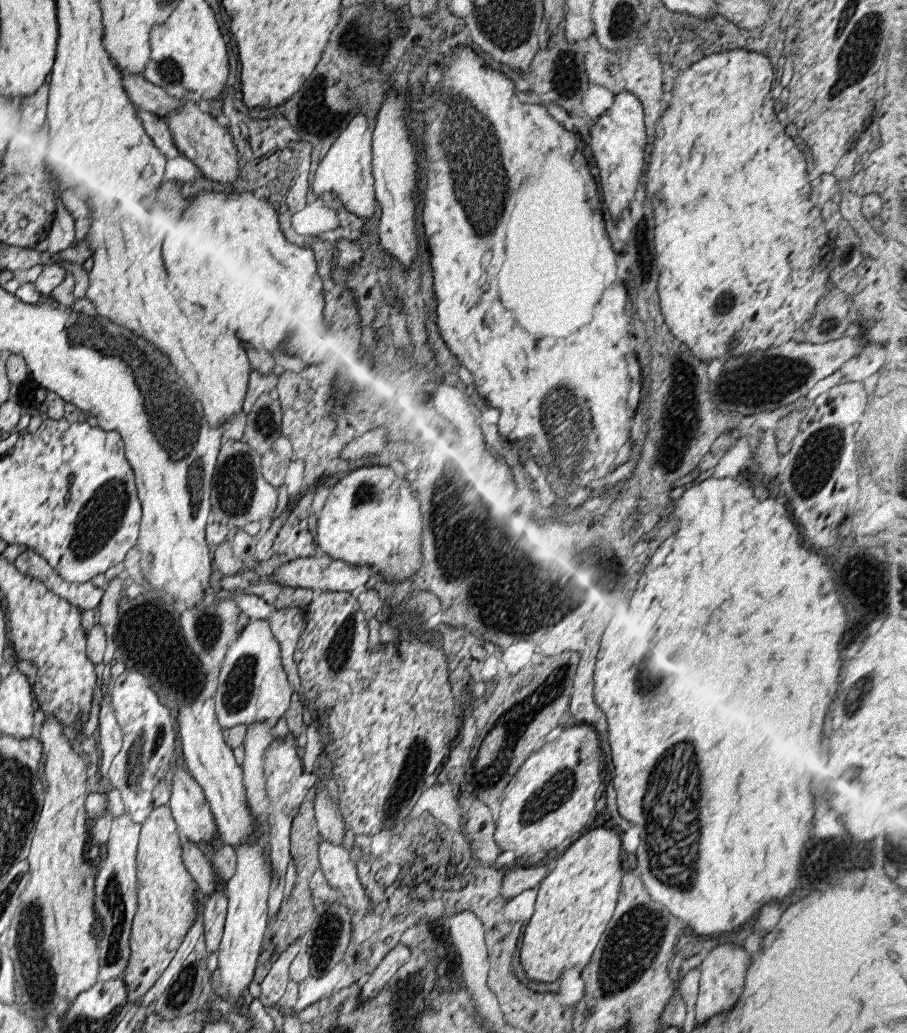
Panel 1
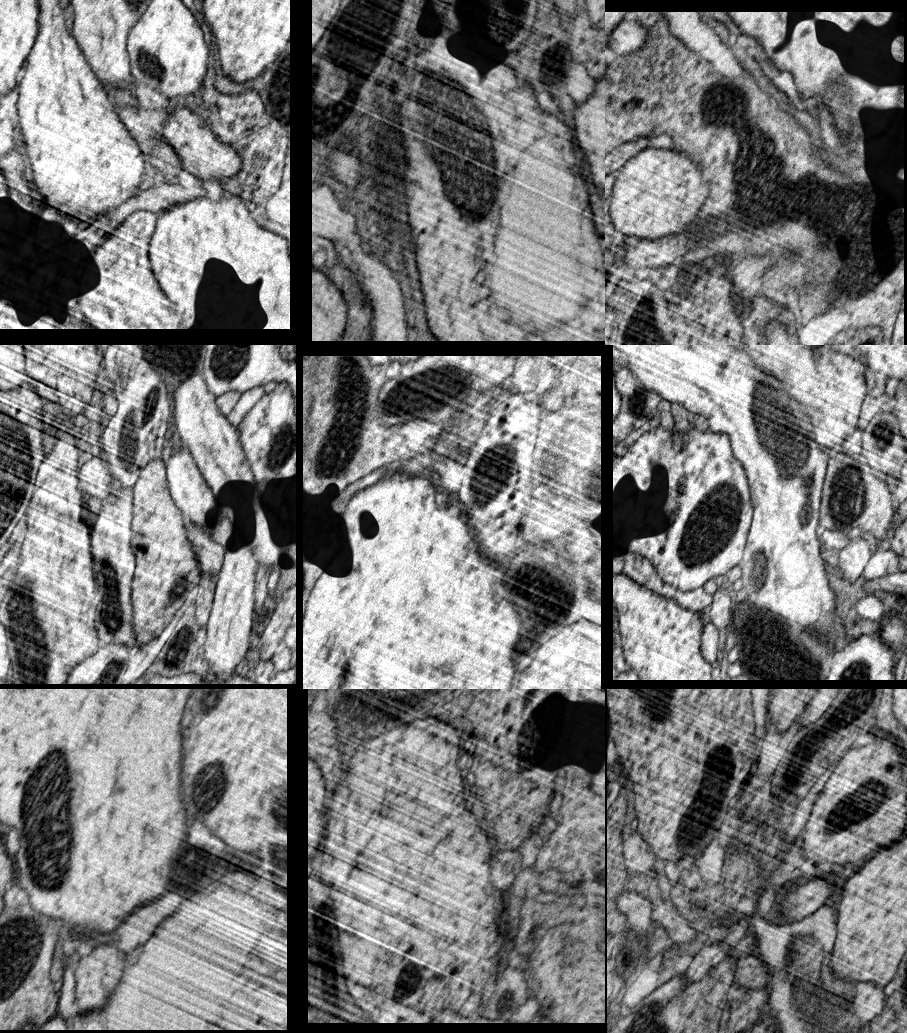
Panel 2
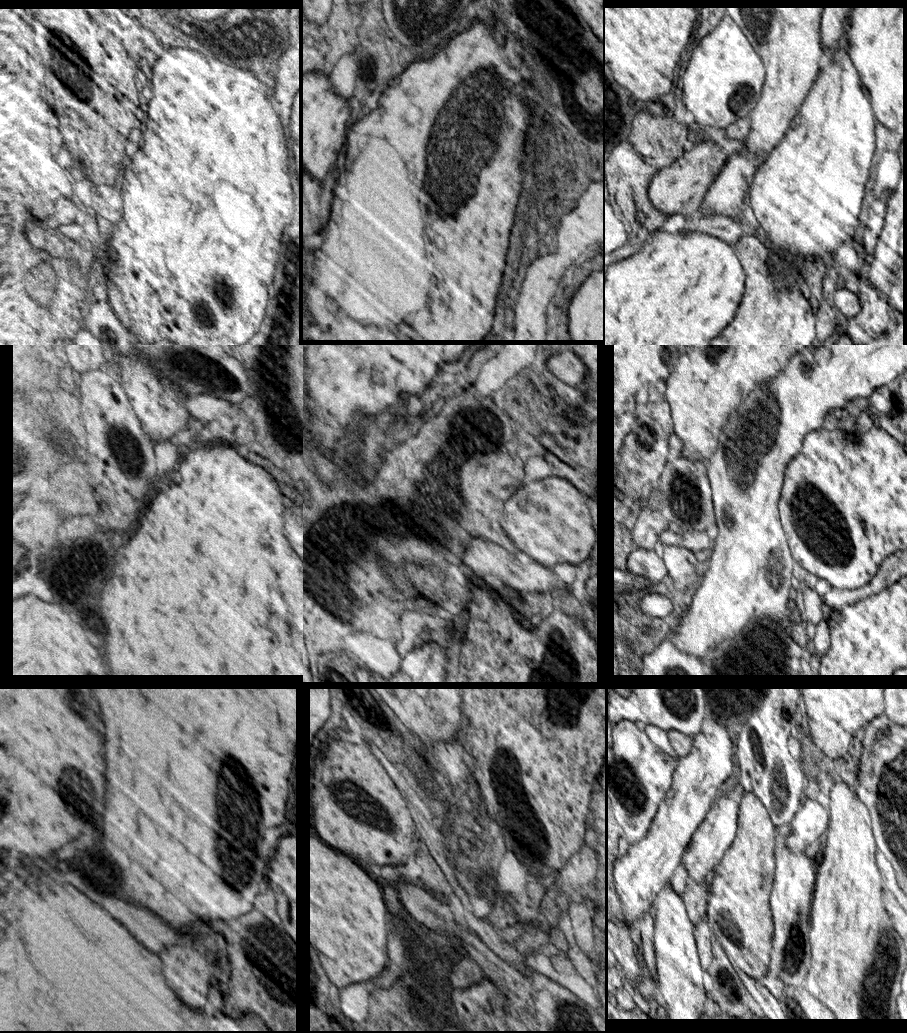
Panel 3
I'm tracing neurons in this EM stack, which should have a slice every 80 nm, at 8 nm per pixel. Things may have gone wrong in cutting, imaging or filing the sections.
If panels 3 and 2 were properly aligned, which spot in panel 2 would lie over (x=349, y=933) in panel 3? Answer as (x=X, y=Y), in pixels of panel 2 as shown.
(x=868, y=934)

